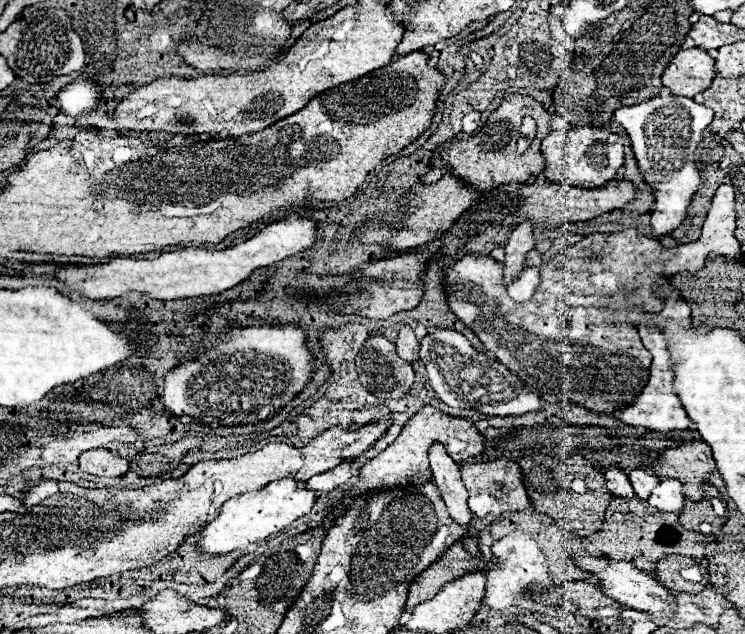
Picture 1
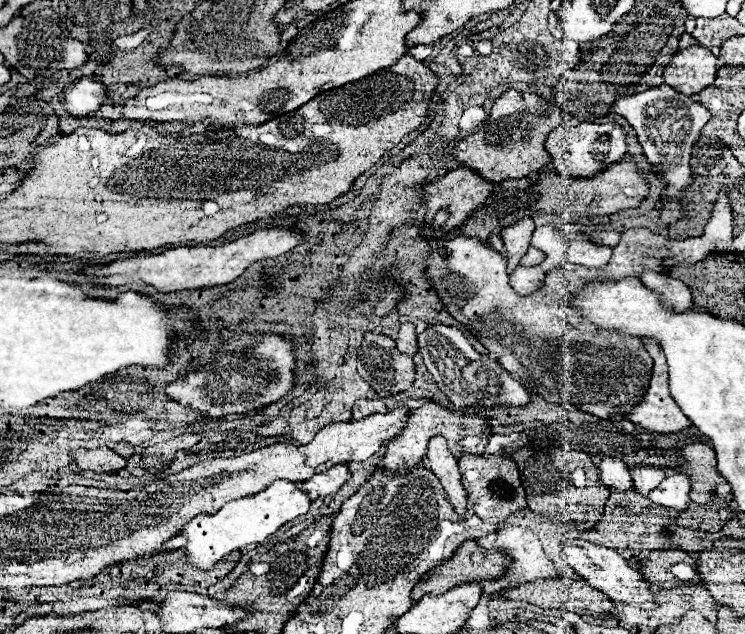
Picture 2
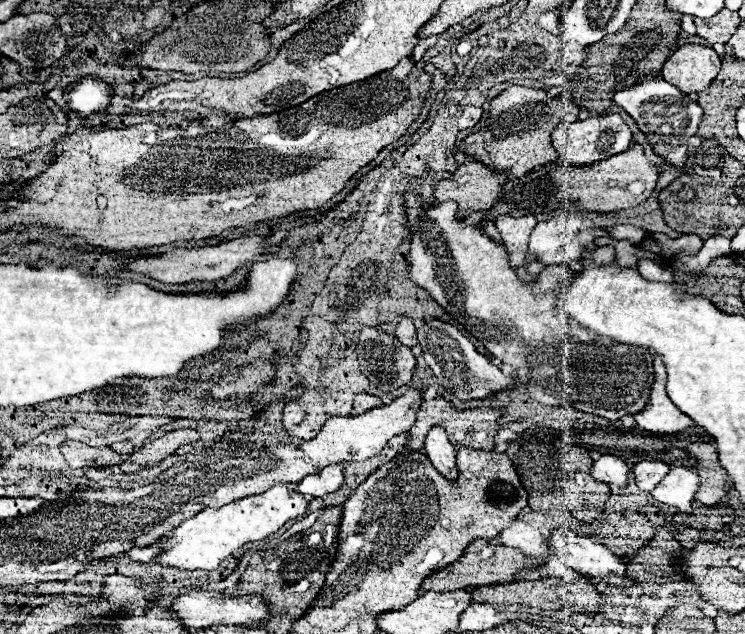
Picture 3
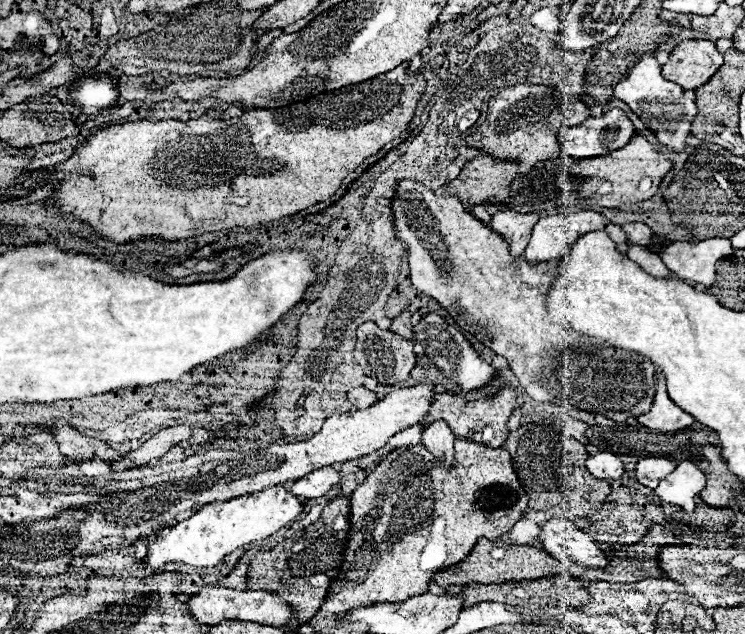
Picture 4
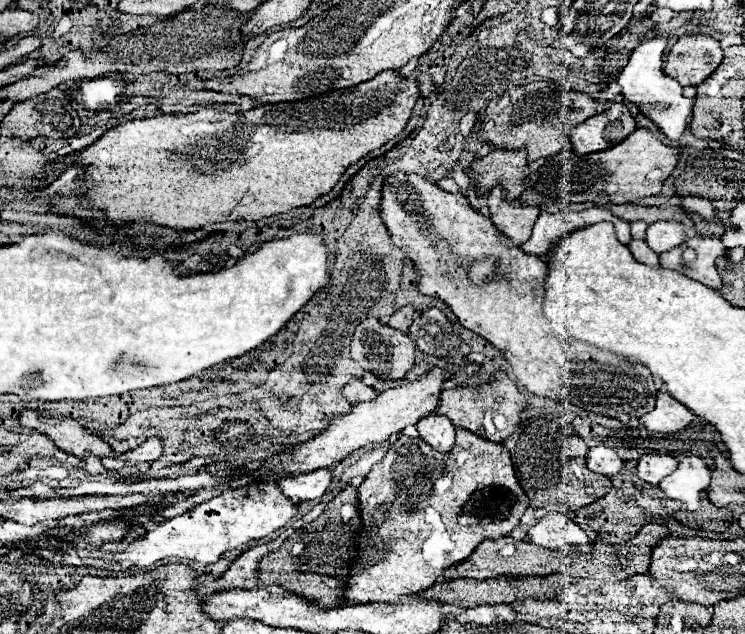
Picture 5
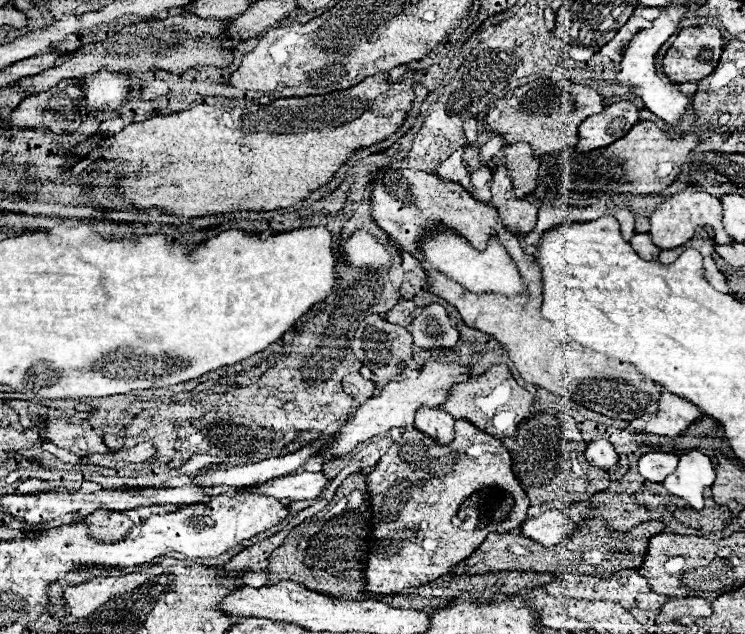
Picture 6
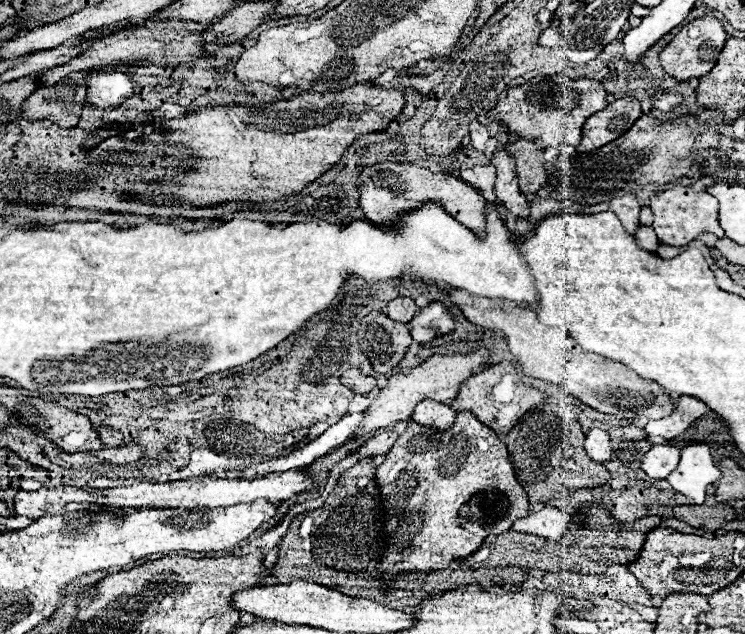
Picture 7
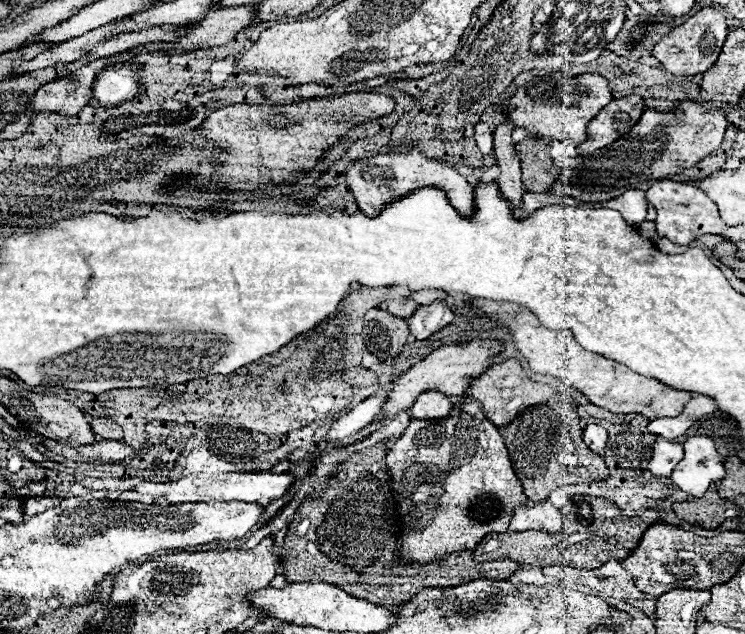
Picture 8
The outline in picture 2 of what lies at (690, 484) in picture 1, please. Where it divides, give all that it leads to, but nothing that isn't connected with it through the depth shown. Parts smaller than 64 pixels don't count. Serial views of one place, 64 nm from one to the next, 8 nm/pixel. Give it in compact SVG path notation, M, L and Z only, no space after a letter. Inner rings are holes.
M690 444L682 452L682 463L679 472L688 472L692 478L690 498L698 504L712 504L714 490L722 480L718 472L715 451L707 444Z

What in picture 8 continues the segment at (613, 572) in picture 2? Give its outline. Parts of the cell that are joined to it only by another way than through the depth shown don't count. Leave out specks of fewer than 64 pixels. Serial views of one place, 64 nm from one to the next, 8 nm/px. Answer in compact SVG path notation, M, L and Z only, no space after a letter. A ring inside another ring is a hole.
M530 502L524 506L518 506L514 510L514 516L510 520L510 532L512 530L548 530L548 532L560 532L562 530L562 518L560 510L552 502Z

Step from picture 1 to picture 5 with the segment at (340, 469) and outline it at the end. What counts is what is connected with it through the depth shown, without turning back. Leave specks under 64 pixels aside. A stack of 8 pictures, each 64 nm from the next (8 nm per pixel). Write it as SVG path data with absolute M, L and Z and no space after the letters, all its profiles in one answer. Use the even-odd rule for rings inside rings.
M320 468L320 470L308 472L308 474L300 474L300 476L280 478L276 482L276 486L282 490L282 494L292 498L292 502L300 502L300 500L320 498L328 490L330 480L332 480L330 470Z

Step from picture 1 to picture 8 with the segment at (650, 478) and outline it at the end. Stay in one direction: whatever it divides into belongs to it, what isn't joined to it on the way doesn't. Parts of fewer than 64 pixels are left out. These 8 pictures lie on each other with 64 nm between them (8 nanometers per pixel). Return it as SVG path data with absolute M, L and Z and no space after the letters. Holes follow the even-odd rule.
M660 438L654 444L654 452L652 452L652 460L650 460L648 470L656 476L670 476L672 470L676 468L676 464L682 460L682 456L684 456L682 444L674 442L674 440Z

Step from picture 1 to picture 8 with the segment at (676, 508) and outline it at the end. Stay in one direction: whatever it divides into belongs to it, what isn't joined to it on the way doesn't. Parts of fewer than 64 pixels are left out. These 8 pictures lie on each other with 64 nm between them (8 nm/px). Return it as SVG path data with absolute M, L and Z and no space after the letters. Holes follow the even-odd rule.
M696 434L684 442L684 458L678 462L670 478L680 490L694 498L702 498L710 484L722 480L722 476L726 476L726 470L714 440L706 434Z

